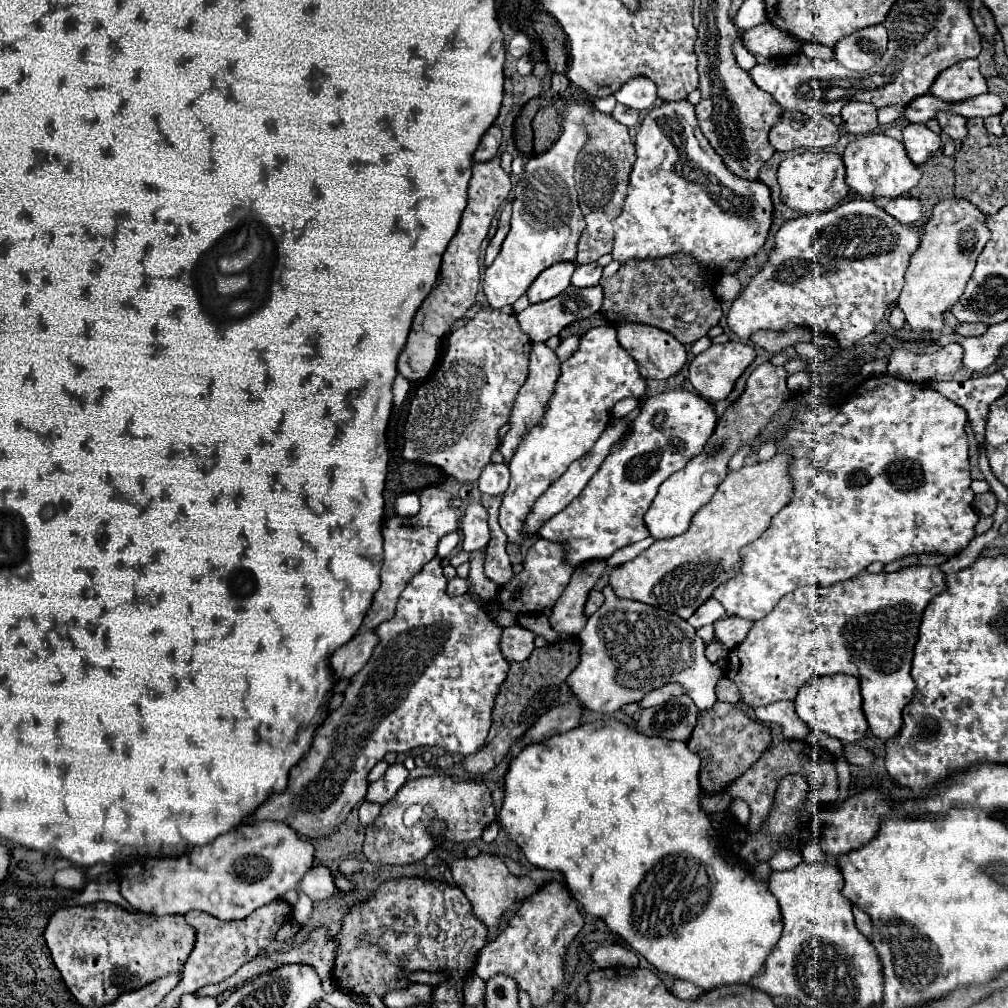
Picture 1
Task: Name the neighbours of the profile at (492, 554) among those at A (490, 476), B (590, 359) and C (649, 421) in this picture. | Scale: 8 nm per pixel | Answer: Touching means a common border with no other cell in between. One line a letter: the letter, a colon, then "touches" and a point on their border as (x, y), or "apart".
A: touches (492, 495)
B: touches (499, 523)
C: apart

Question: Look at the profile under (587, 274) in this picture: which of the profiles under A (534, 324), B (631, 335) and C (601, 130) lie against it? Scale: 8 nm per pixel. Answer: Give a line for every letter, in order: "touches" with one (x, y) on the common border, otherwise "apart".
A: touches (583, 287)
B: apart
C: touches (586, 263)

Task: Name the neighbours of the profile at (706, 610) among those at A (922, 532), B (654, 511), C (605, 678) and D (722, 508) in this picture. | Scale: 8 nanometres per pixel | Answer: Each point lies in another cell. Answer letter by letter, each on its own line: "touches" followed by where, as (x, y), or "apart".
A: touches (721, 604)
B: apart
C: touches (690, 624)
D: touches (698, 607)

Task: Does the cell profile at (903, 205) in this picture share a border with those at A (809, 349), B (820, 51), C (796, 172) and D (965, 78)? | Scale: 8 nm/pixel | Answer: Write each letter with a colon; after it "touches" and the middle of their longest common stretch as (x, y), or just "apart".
A: apart
B: apart
C: apart
D: apart

